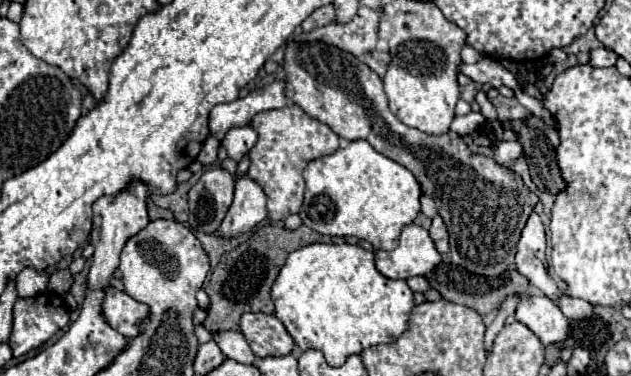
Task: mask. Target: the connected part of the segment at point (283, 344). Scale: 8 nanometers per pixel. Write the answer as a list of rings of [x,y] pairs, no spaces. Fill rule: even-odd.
[[[244,313],[240,317],[240,333],[256,357],[286,355],[294,349],[294,341],[276,315]]]

